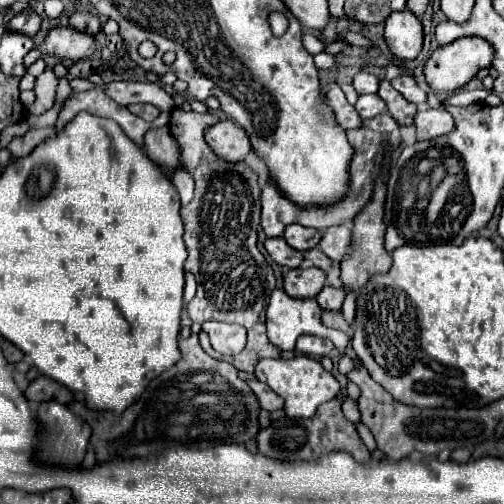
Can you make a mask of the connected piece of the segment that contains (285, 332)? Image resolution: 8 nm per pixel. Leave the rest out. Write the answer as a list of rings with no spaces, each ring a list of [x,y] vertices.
[[[281,288],[273,290],[273,294],[269,298],[269,306],[267,306],[267,336],[269,336],[271,344],[275,344],[279,350],[295,350],[295,342],[303,334],[327,336],[329,340],[333,340],[333,344],[339,352],[345,352],[345,348],[349,344],[349,336],[345,332],[331,330],[321,324],[321,308],[313,298],[311,300],[297,300],[297,298],[287,296]]]

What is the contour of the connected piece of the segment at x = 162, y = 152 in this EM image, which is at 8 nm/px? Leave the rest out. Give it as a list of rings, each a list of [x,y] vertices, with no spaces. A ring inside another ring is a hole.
[[[167,126],[147,130],[147,134],[145,134],[145,152],[153,162],[163,164],[169,170],[175,170],[175,168],[181,166],[179,164],[179,146],[173,140]]]

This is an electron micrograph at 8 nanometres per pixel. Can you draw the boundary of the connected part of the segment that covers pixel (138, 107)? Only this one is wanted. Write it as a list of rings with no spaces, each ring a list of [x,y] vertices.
[[[129,104],[127,108],[129,108],[129,112],[133,112],[135,116],[141,116],[147,122],[153,122],[161,114],[159,108],[153,104]]]

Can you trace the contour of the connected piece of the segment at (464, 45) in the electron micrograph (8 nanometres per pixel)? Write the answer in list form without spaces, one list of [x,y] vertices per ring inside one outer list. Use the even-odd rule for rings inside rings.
[[[469,36],[469,38],[459,38],[447,46],[439,46],[427,60],[423,72],[425,72],[427,84],[433,90],[453,92],[463,88],[471,78],[475,78],[481,68],[491,68],[491,62],[493,62],[493,46],[485,38]]]

